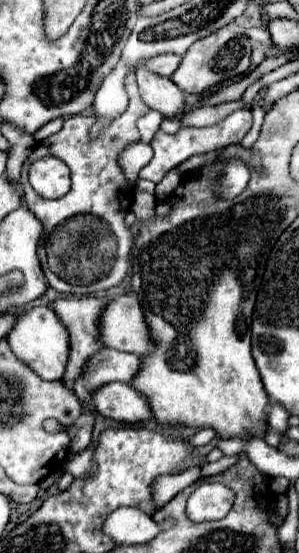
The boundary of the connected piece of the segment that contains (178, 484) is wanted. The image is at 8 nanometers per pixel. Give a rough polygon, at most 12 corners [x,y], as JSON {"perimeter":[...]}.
{"perimeter":[[200,467],[158,477],[154,483],[156,507],[202,477]]}

